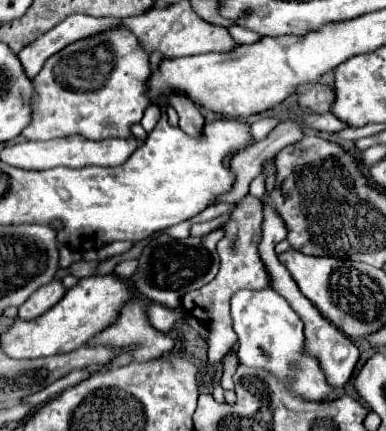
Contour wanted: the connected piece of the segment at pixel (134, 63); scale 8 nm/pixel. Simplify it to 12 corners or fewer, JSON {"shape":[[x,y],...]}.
{"shape":[[125,28],[35,76],[27,140],[131,140],[149,56]]}

